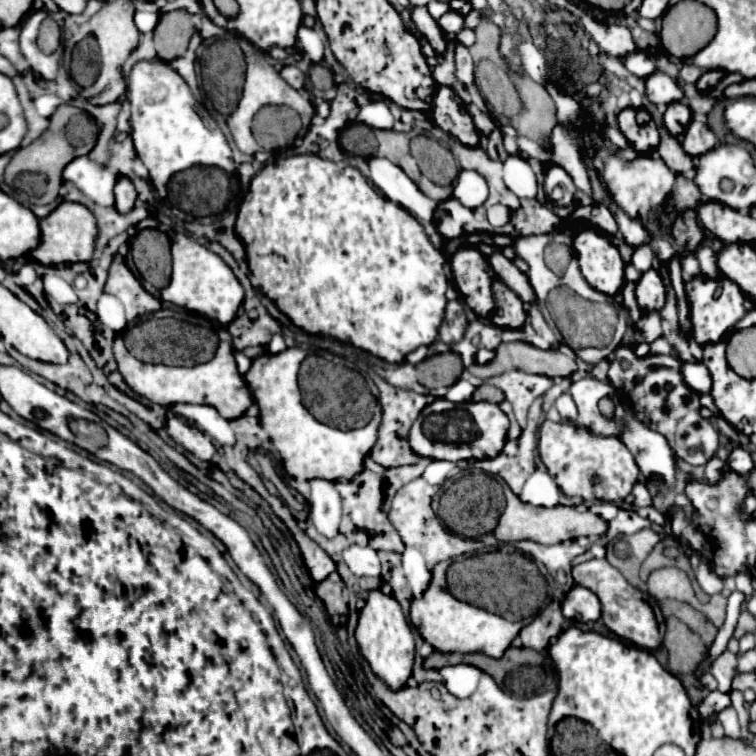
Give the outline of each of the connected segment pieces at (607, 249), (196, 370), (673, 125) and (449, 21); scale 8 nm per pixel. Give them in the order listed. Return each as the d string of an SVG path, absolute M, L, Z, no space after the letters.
M583 230L573 242L581 274L595 290L613 296L623 286L623 260L619 250L593 230Z
M221 328L217 334L219 334L221 342L219 342L215 358L205 362L205 364L191 366L191 368L177 368L177 366L165 366L165 364L145 364L127 352L121 336L115 338L113 352L115 352L115 360L119 364L119 372L123 374L129 388L135 390L137 394L149 398L151 402L161 404L161 406L171 406L171 404L179 404L179 402L209 404L209 406L217 408L217 412L223 418L235 420L247 412L247 408L253 404L253 398L251 398L251 392L249 392L243 376L237 370L231 334L225 328Z
M673 102L667 106L663 120L665 120L669 134L681 136L685 132L685 126L689 126L689 122L691 122L691 110L681 102Z
M449 10L447 14L443 14L437 22L439 22L439 26L441 26L447 34L453 34L453 36L463 30L463 16L457 14L457 12L453 12L453 10Z

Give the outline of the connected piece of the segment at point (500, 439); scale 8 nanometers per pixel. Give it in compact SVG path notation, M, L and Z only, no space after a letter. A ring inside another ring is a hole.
M437 398L433 404L421 410L417 422L411 426L409 444L415 454L431 460L469 460L469 458L495 458L503 444L509 428L507 416L499 410L497 404L489 402L465 402L455 404L445 398Z

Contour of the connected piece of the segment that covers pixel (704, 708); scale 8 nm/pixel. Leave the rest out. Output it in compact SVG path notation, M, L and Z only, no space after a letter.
M715 690L715 692L709 692L709 694L703 698L703 702L699 704L699 714L701 714L705 720L711 720L715 714L719 714L721 710L725 710L727 706L731 706L731 696Z

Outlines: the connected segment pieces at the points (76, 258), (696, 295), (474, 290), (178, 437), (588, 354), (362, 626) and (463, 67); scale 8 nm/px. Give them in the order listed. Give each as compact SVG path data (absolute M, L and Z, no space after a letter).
M61 202L47 218L39 222L41 228L41 244L31 252L31 256L45 264L75 264L75 262L89 262L93 256L93 242L97 238L97 220L89 214L87 206L77 202Z
M693 278L685 284L685 294L689 300L689 310L691 310L691 336L701 344L709 342L721 342L723 336L735 326L737 320L741 320L755 304L749 296L741 292L741 288L731 282L729 278L719 278L719 280L709 280L709 278Z
M464 247L450 260L453 279L457 290L461 292L465 304L477 316L491 316L495 310L493 302L493 268L489 260L474 247Z
M171 416L167 420L167 432L177 444L181 444L185 450L195 454L199 460L213 458L215 446L211 442L211 438L207 434L201 434L201 430L197 430L195 426L189 426L189 422L185 422L183 418Z
M581 348L581 350L577 350L575 354L581 358L581 360L585 360L587 364L597 364L599 360L603 360L603 358L607 358L609 354L611 354L611 350L609 348Z
M379 588L371 590L367 604L359 614L359 624L357 624L355 636L357 636L359 650L371 664L373 672L387 686L391 686L391 690L399 690L411 676L413 656L415 656L413 632L409 628L409 622L407 622L403 610L401 610L401 604L391 594L385 594Z
M457 42L457 48L455 48L455 64L457 64L457 78L465 86L471 86L473 84L473 60L471 60L469 50L461 42Z

